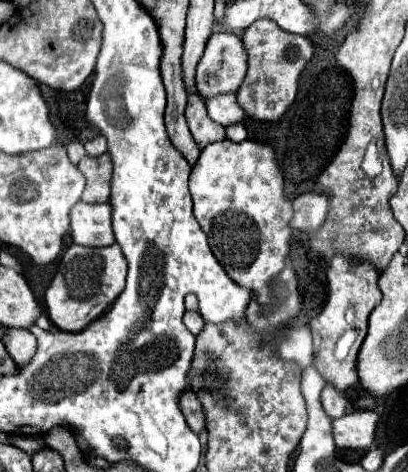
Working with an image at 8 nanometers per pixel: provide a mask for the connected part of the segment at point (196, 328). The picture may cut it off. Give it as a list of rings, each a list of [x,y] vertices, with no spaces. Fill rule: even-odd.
[[[186,310],[186,312],[184,312],[184,324],[186,324],[186,328],[188,328],[192,334],[198,334],[198,332],[202,330],[202,326],[204,326],[204,318],[200,316],[200,312],[190,312],[190,310]]]

